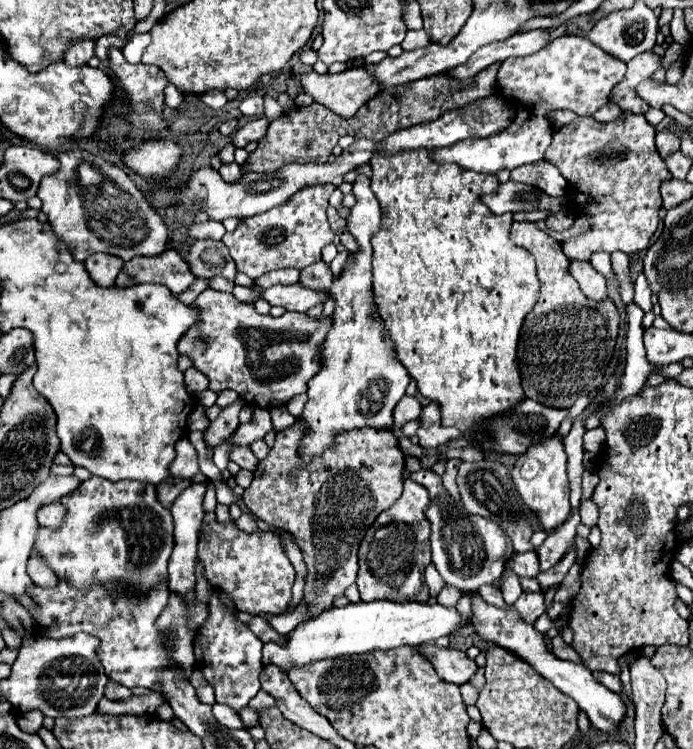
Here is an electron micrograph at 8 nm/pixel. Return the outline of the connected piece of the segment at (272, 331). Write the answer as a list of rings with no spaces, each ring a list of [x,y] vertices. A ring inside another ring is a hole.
[[[206,289],[200,293],[200,297],[194,301],[194,305],[200,309],[200,319],[194,327],[190,327],[184,337],[178,343],[178,351],[182,355],[188,355],[196,369],[200,369],[210,379],[210,389],[220,393],[224,389],[236,391],[246,405],[258,405],[262,409],[272,409],[286,405],[294,395],[306,393],[308,381],[322,369],[322,347],[326,333],[332,327],[332,317],[308,317],[284,313],[282,317],[272,315],[260,315],[254,305],[238,301],[232,293]]]

